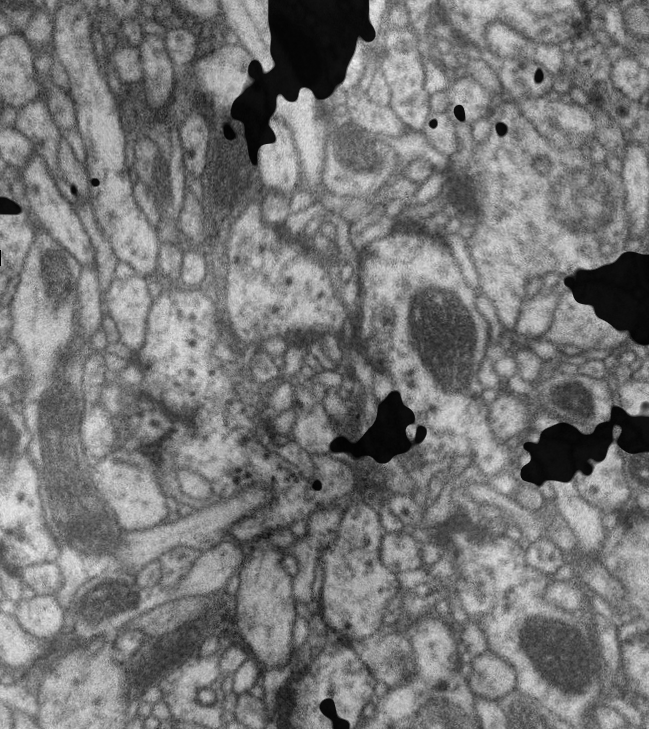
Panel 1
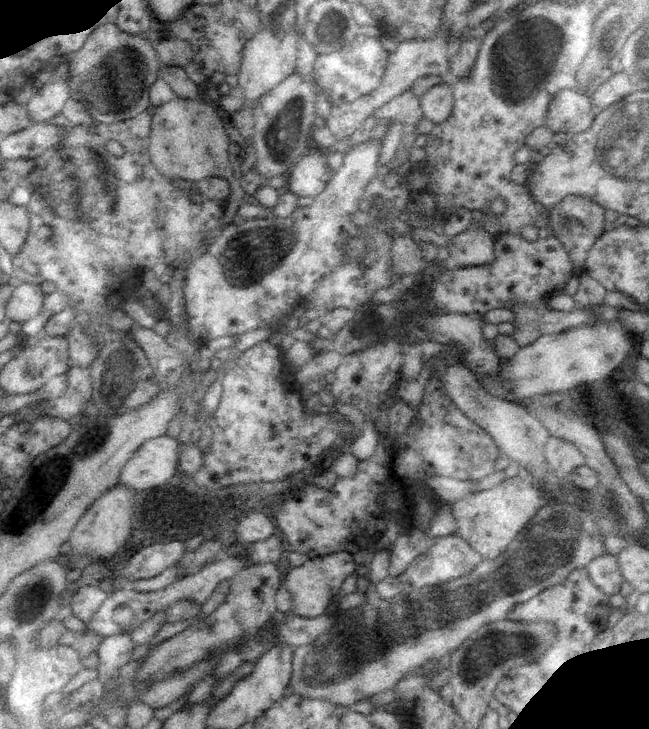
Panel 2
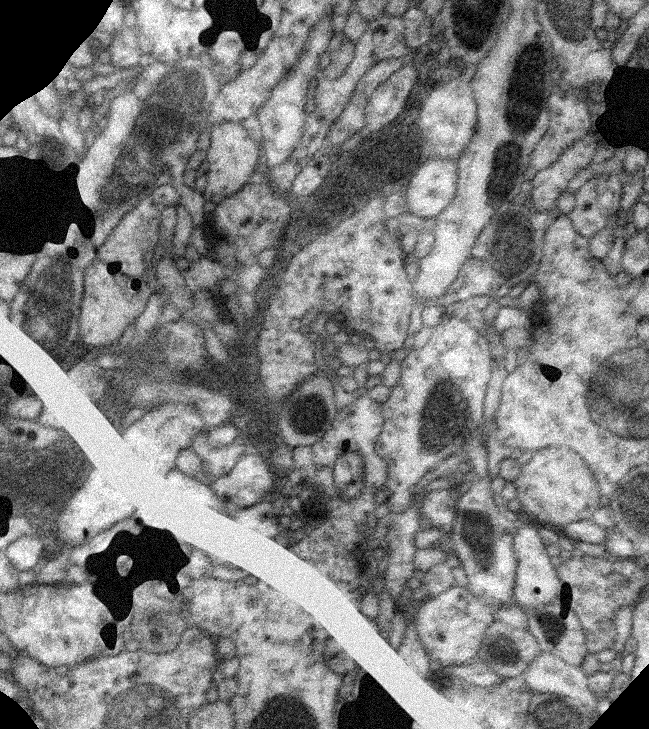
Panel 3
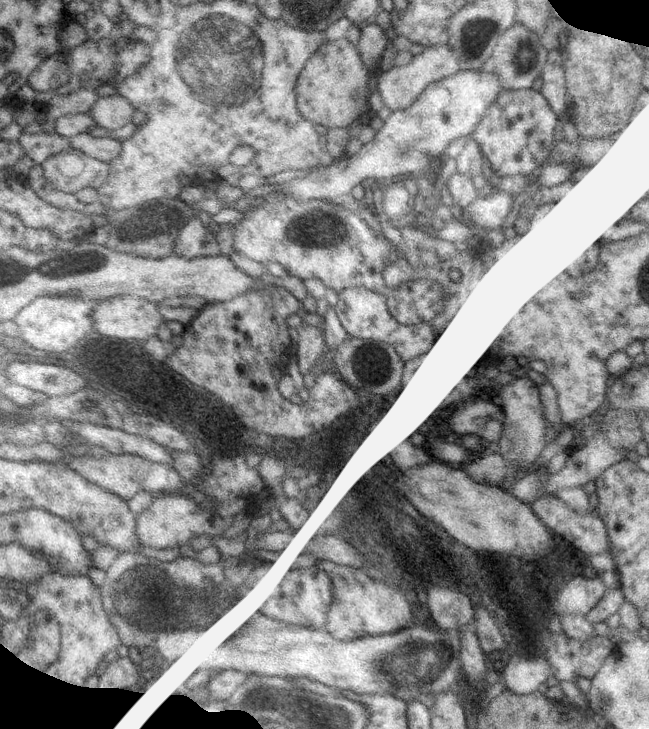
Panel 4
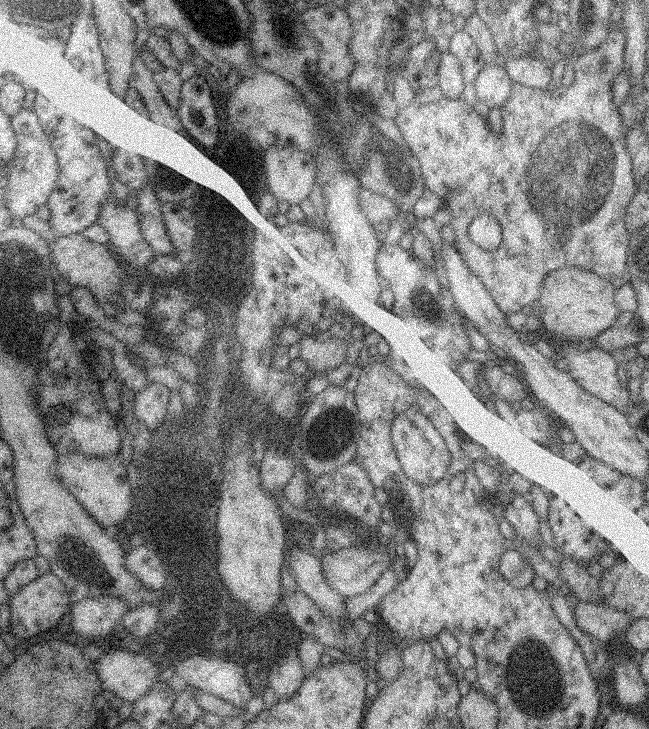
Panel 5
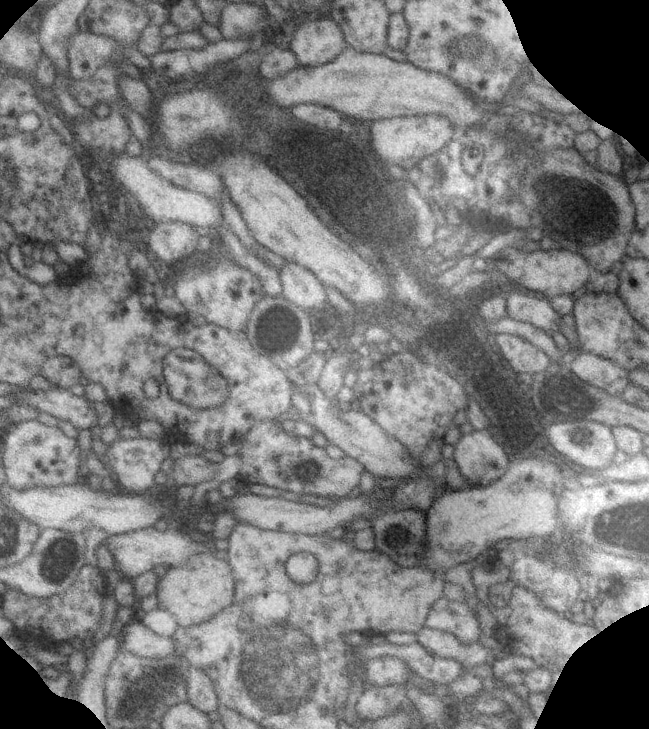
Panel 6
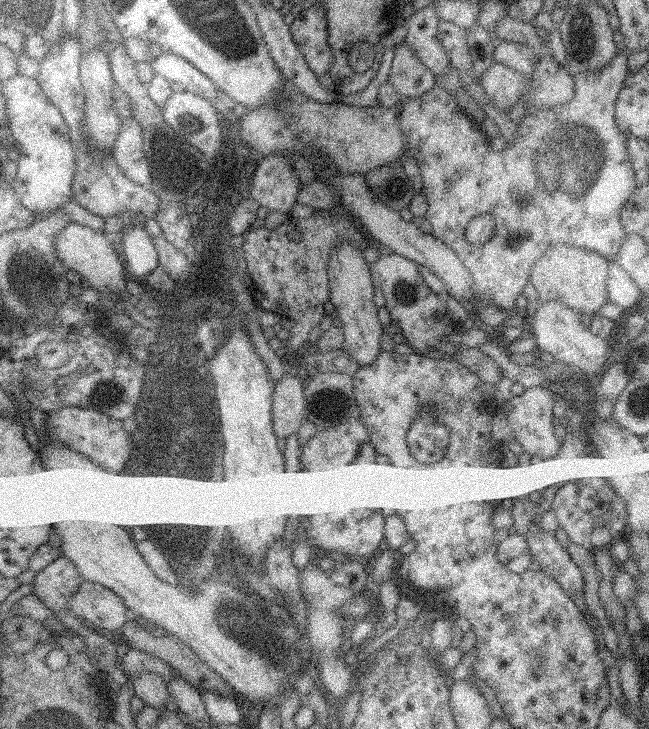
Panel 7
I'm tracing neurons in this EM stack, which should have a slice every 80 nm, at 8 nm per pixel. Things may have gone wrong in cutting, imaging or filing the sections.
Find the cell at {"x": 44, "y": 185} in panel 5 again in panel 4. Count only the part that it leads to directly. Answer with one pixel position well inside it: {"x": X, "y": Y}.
{"x": 44, "y": 530}

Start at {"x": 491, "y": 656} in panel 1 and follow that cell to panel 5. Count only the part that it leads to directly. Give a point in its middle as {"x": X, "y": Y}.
{"x": 479, "y": 717}

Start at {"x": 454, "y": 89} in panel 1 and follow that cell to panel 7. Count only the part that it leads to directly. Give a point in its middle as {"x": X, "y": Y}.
{"x": 552, "y": 86}

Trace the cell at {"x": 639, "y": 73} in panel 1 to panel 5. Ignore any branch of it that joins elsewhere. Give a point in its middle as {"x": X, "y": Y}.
{"x": 559, "y": 179}

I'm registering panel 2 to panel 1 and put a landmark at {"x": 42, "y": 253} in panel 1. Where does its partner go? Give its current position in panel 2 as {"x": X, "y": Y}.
{"x": 302, "y": 686}

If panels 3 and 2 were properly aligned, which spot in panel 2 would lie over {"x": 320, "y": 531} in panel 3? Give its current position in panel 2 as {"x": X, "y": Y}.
{"x": 424, "y": 217}

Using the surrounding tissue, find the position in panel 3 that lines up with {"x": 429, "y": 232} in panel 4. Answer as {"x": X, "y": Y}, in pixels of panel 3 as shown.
{"x": 406, "y": 517}

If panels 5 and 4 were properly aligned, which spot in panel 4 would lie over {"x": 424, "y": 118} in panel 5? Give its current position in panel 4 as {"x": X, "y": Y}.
{"x": 118, "y": 185}

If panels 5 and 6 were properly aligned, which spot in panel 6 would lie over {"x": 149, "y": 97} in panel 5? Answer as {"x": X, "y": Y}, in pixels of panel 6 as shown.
{"x": 632, "y": 412}

